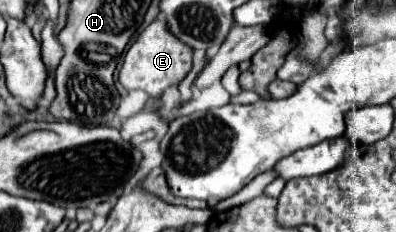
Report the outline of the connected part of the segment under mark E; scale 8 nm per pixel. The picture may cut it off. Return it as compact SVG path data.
M162 19L152 21L140 35L138 39L130 45L130 49L124 55L124 65L120 69L118 81L122 83L124 89L132 91L132 89L142 89L146 91L150 97L158 99L164 89L168 89L170 85L178 85L186 73L192 67L192 49L184 43L180 43L168 29L166 23Z

